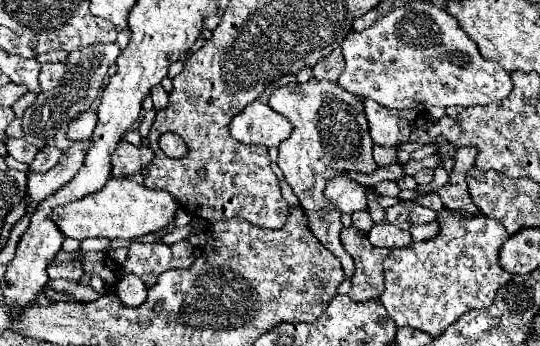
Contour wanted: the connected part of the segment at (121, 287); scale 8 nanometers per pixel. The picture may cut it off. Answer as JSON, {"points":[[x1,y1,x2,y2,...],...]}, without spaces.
{"points":[[126,272,122,276,122,280,118,282,116,286,116,294,120,296,120,300,126,304,126,306,138,306,146,300,146,294,148,294,148,286,132,272]]}

